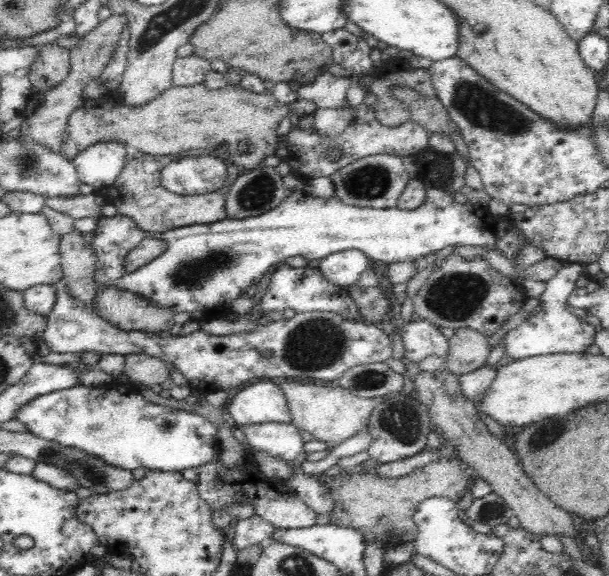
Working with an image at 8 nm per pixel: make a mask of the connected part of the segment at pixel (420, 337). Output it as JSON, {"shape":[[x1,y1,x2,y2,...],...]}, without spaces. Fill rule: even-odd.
{"shape":[[428,320,404,322,401,330,404,341,404,357,420,362,429,355,447,358,449,344,437,325]]}

